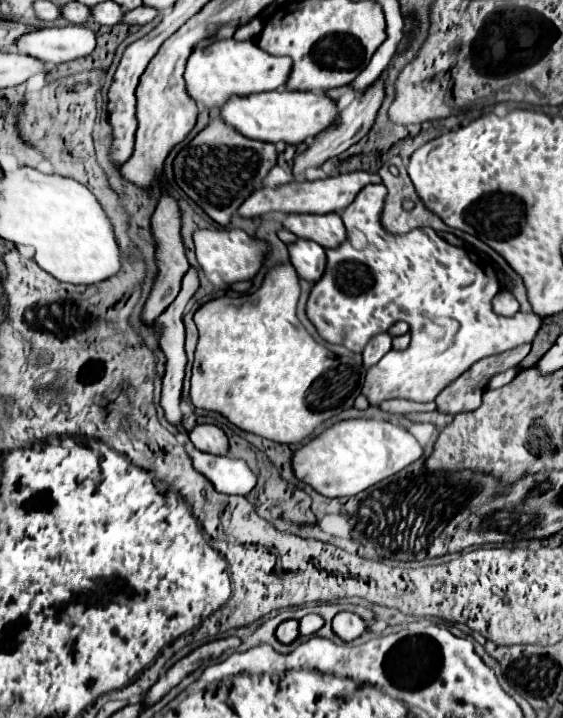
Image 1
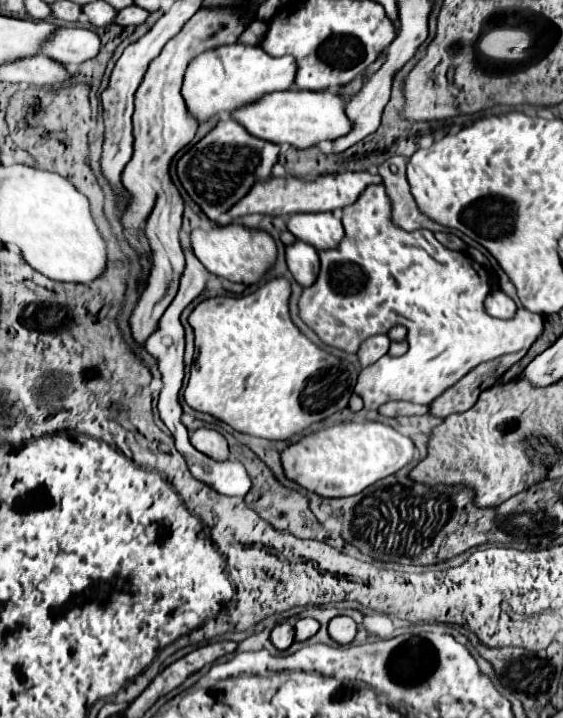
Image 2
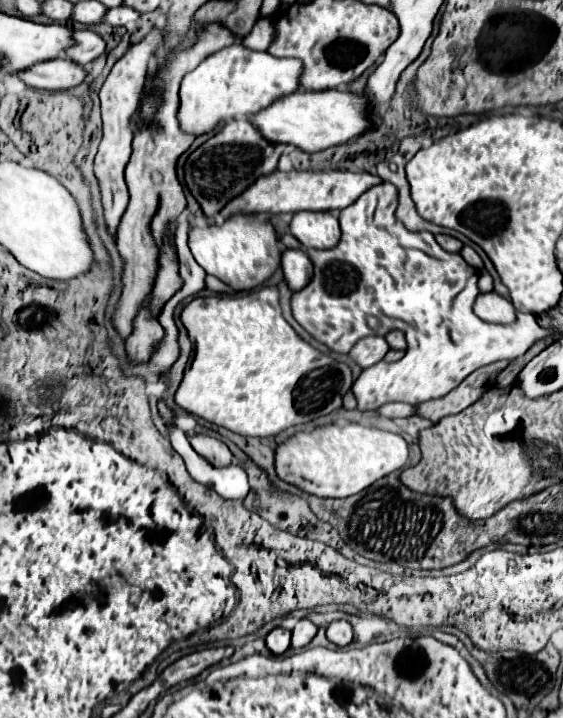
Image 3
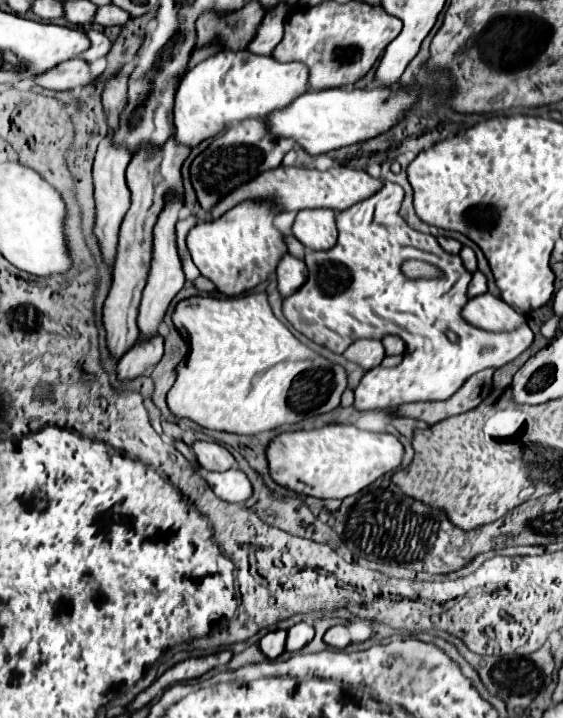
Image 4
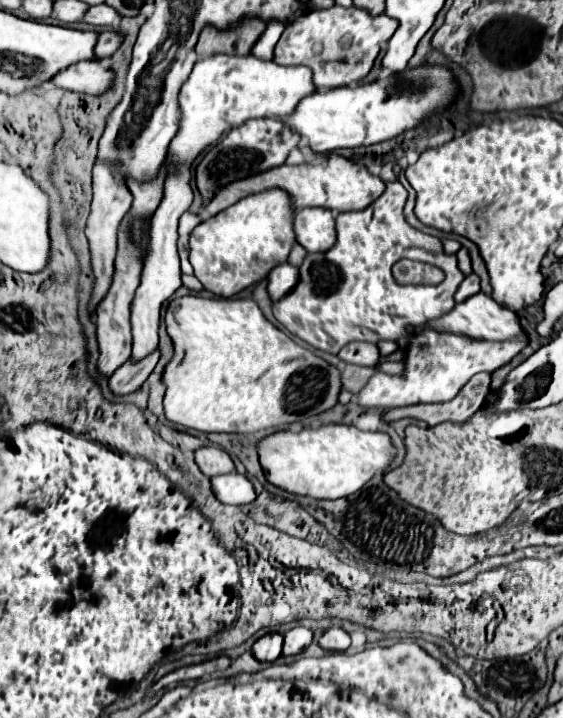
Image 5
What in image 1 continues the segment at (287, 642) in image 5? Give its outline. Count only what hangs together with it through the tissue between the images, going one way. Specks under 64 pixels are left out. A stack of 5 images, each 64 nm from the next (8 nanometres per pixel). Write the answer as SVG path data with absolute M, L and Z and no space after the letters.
M308 614L300 620L300 626L298 626L298 632L300 636L312 636L316 634L320 628L324 626L324 620L318 616L318 614Z

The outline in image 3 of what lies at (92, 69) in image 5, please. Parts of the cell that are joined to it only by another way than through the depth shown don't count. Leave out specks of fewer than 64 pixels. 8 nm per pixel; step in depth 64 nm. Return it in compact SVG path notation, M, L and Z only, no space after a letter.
M58 58L36 64L30 70L20 72L18 78L40 90L70 90L86 78L86 70L68 58Z

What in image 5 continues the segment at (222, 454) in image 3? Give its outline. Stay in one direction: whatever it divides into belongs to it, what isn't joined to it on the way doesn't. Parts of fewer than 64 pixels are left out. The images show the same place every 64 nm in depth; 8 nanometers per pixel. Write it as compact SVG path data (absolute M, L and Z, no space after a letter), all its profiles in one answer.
M204 446L196 450L196 464L202 470L204 476L212 478L212 476L220 476L220 474L228 474L234 470L234 462L232 458L214 446Z

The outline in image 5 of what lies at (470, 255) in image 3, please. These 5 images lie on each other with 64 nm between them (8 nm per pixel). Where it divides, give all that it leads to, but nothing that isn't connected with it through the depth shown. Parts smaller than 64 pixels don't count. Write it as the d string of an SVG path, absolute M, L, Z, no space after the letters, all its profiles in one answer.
M460 248L456 252L456 258L458 258L458 268L462 274L472 274L472 266L470 266L470 256L468 256L468 250L466 248Z

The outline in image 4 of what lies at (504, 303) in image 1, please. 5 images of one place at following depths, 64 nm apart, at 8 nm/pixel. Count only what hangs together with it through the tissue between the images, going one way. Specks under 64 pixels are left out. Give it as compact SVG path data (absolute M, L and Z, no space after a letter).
M488 292L470 298L460 316L464 316L468 324L476 324L476 328L484 328L486 332L512 332L524 322L522 314Z

